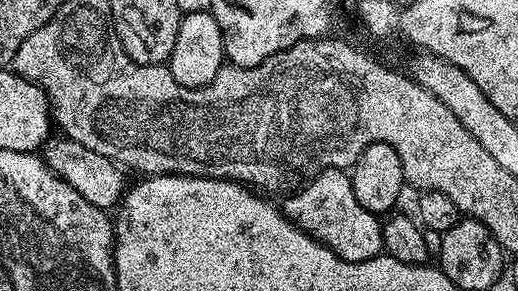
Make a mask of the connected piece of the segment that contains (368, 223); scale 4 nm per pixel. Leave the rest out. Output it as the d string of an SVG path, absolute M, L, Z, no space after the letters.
M321 169L309 181L312 181L309 185L302 186L282 201L284 216L343 261L365 261L381 256L384 253L381 218L366 211L366 207L354 199L351 176L342 169Z

